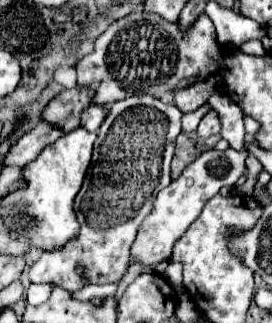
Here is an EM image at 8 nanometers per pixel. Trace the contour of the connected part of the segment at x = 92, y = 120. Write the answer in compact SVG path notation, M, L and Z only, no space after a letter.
M90 104L88 108L84 108L82 112L82 126L90 132L96 132L100 128L100 124L104 122L108 114L108 108L106 106L100 106L100 104Z

